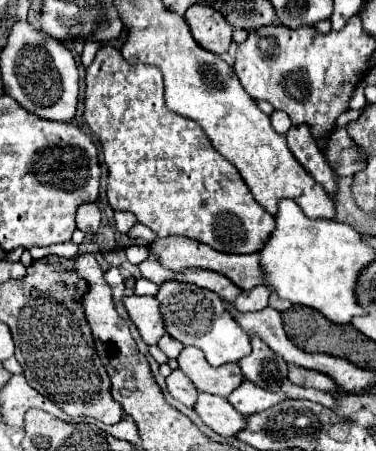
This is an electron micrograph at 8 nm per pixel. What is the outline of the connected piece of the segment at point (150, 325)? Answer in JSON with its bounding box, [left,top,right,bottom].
[122,295,164,345]

